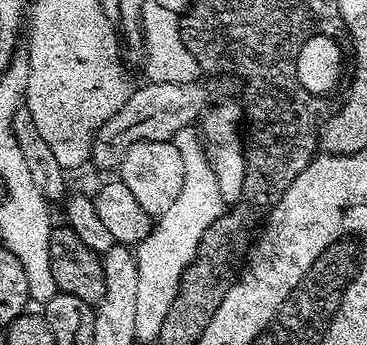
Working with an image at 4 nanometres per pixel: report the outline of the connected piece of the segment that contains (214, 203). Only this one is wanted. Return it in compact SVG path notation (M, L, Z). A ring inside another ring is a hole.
M194 125L181 128L173 139L181 152L181 160L185 163L185 180L181 184L181 192L177 192L177 200L169 204L164 214L158 215L157 223L151 231L151 237L140 242L135 250L137 272L151 270L151 266L163 266L171 254L187 254L189 261L195 259L197 244L201 236L205 236L205 228L219 219L224 213L221 183L215 179L215 167L207 157L205 143Z

